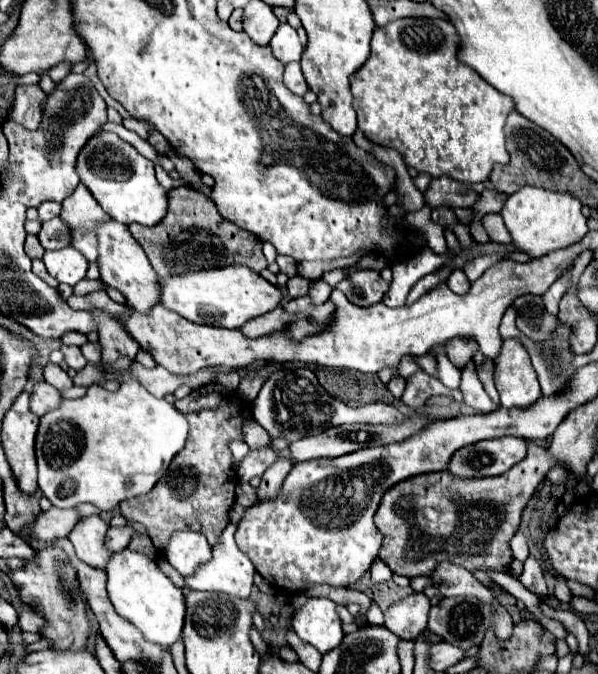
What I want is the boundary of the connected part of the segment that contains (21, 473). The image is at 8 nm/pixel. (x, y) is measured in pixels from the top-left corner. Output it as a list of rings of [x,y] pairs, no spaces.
[[[20,393],[10,411],[4,417],[2,447],[8,457],[8,465],[22,493],[36,493],[38,471],[34,457],[34,437],[38,431],[38,417],[30,411],[30,395]]]

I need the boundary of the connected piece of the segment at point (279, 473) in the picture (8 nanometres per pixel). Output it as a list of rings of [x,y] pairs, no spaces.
[[[280,457],[270,469],[266,469],[266,473],[262,475],[262,483],[258,487],[258,501],[270,499],[280,491],[280,485],[286,479],[286,475],[290,473],[292,465],[294,463],[288,457]]]

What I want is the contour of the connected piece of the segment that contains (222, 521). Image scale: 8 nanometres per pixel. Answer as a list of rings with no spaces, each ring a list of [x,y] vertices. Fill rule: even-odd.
[[[232,397],[218,409],[202,409],[198,413],[188,413],[186,417],[190,425],[188,441],[172,459],[166,475],[150,493],[120,503],[120,513],[128,521],[142,523],[160,553],[166,551],[168,537],[174,531],[204,533],[211,547],[220,541],[220,533],[230,523],[230,507],[234,505],[236,489],[236,485],[232,485],[236,479],[230,465],[232,455],[228,449],[228,439],[242,439],[240,427],[252,415],[250,405],[244,399]]]

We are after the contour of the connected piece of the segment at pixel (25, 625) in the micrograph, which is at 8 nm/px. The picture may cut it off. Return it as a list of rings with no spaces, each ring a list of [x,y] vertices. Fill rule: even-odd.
[[[22,611],[18,615],[18,625],[22,631],[32,631],[32,633],[38,633],[42,627],[44,627],[44,619],[40,619],[36,613],[32,611]]]

